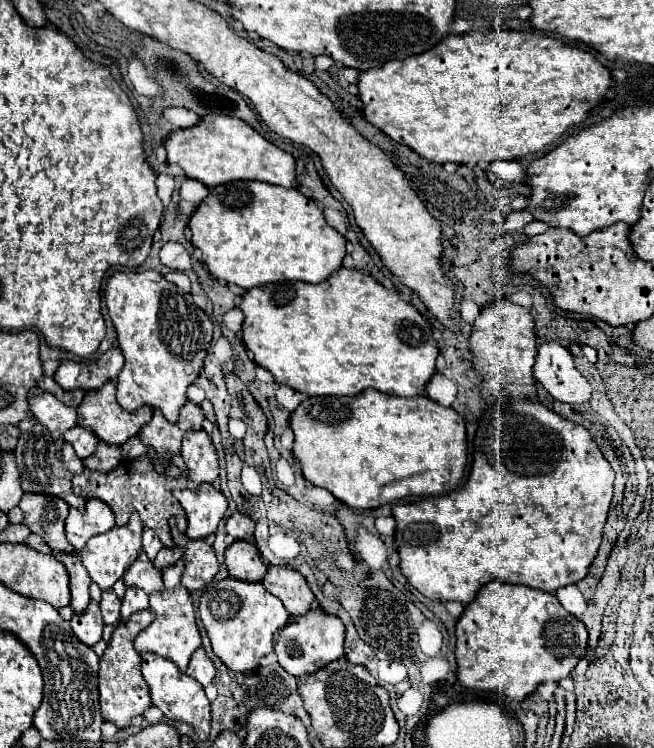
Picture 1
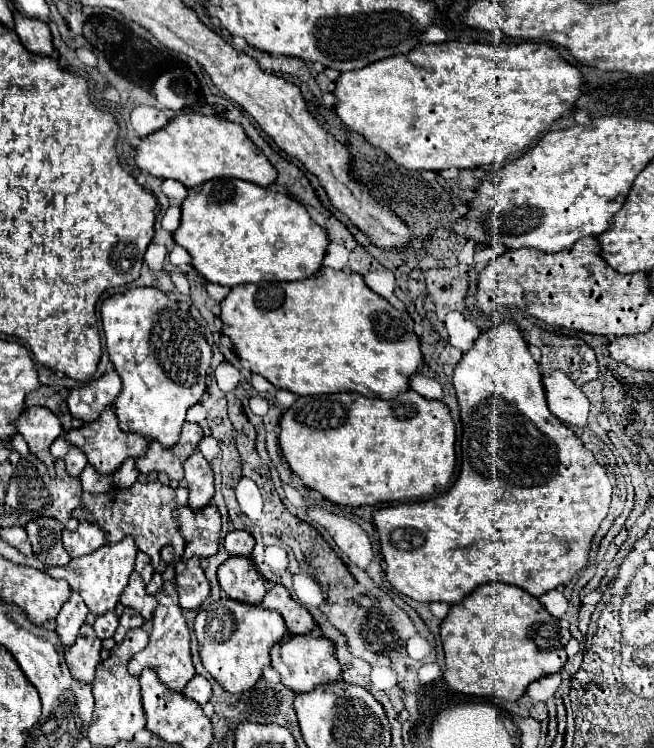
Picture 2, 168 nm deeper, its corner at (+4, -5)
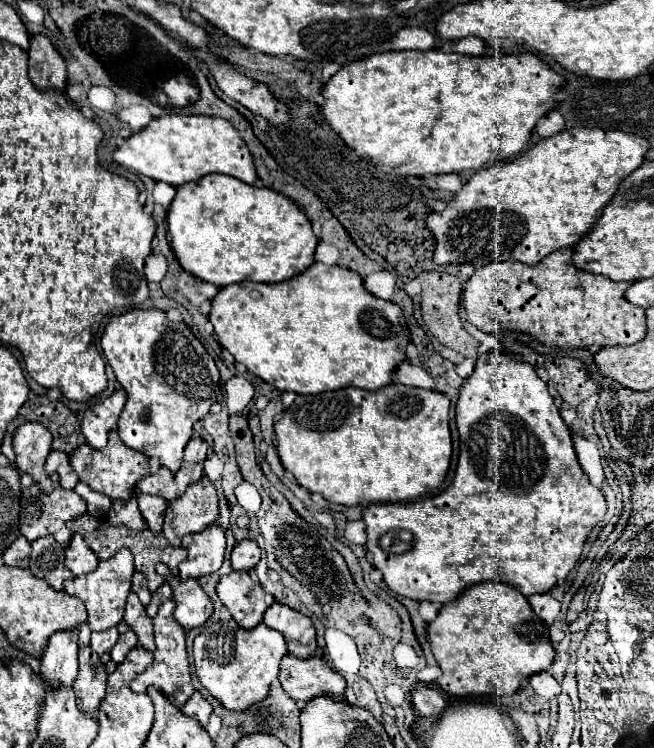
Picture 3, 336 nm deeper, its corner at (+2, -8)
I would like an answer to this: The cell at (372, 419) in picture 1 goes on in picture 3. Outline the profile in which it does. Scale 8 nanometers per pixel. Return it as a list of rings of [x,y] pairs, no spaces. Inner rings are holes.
[[[390,383],[378,391],[344,387],[318,395],[298,395],[274,425],[276,451],[282,465],[294,473],[298,485],[310,493],[324,495],[330,503],[350,507],[412,501],[438,489],[448,473],[452,455],[448,409],[450,399],[446,395],[398,383]]]

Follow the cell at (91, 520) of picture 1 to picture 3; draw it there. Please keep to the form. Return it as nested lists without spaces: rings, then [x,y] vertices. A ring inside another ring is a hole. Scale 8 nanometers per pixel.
[[[76,533],[72,535],[70,545],[66,547],[66,567],[78,577],[92,573],[98,567],[96,555],[92,555],[92,551],[88,551],[88,545]]]

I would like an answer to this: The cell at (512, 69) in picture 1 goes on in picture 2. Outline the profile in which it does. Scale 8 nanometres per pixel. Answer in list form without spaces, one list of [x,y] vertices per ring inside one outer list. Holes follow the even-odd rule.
[[[442,42],[442,44],[420,44],[410,52],[410,56],[390,56],[390,60],[380,60],[378,64],[370,64],[370,68],[354,70],[354,72],[342,72],[340,78],[334,84],[334,96],[338,98],[338,104],[334,106],[336,114],[342,118],[346,126],[360,132],[372,146],[384,150],[396,164],[408,168],[408,170],[448,170],[452,166],[464,170],[464,168],[480,168],[496,162],[504,162],[510,156],[522,154],[538,136],[550,130],[550,124],[554,124],[564,114],[572,112],[576,100],[582,94],[584,74],[566,62],[554,46],[546,42],[518,42],[518,44],[480,44],[480,42]]]

